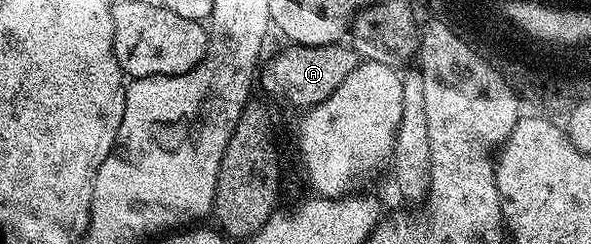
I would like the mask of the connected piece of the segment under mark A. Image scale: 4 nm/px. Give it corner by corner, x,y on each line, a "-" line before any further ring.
289,43
285,47
266,69
263,85
271,94
284,98
293,106
301,107
300,109
308,109
319,102
324,102
359,62
359,56
354,48
343,43
334,45

